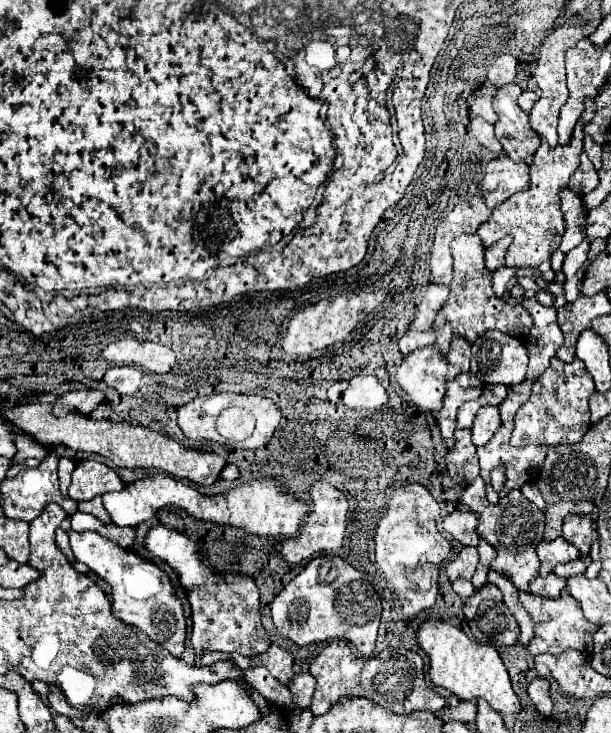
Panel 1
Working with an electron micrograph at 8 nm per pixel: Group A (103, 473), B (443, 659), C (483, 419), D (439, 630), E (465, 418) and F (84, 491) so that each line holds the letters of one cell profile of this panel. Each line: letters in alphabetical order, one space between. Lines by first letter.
A F
B D
C
E

